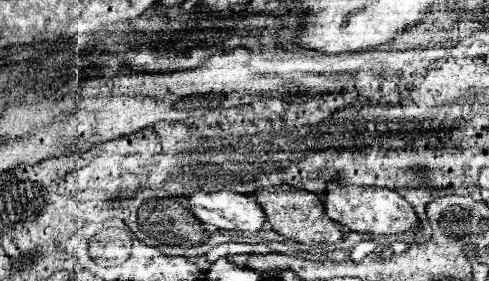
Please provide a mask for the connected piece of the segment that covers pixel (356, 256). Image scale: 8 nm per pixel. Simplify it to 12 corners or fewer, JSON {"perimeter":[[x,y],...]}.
{"perimeter":[[377,238],[361,240],[351,250],[353,260],[363,260],[383,242]]}

